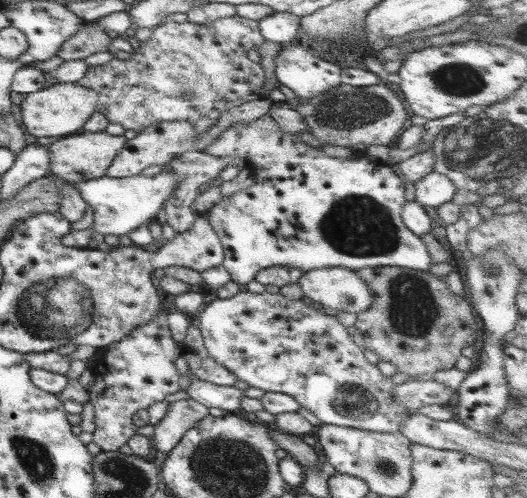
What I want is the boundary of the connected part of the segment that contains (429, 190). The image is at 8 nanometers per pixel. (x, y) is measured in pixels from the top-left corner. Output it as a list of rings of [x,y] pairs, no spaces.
[[[432,171],[421,178],[413,186],[413,200],[423,206],[436,208],[440,204],[449,202],[454,194],[453,184],[441,174]]]

